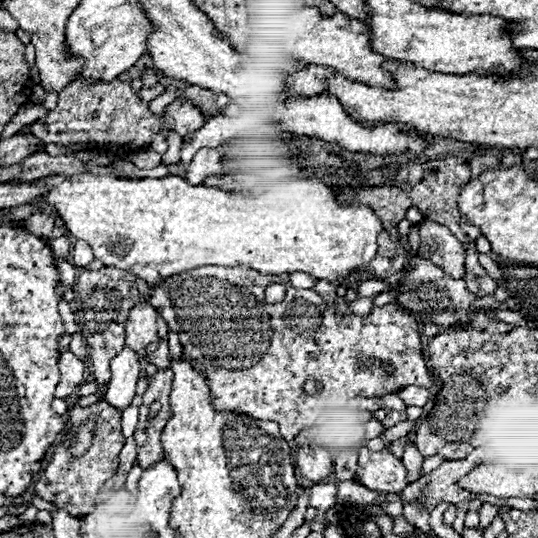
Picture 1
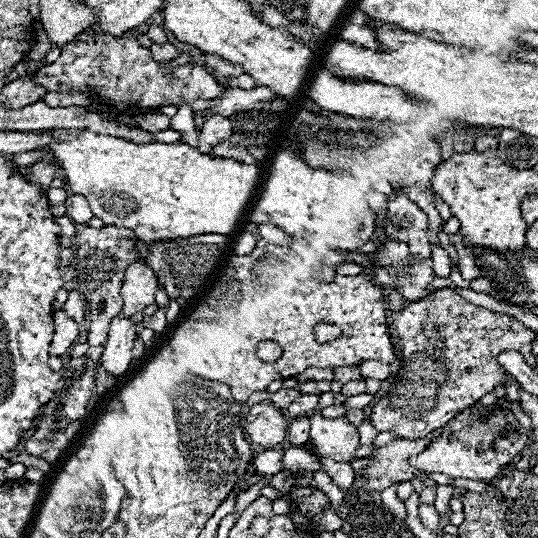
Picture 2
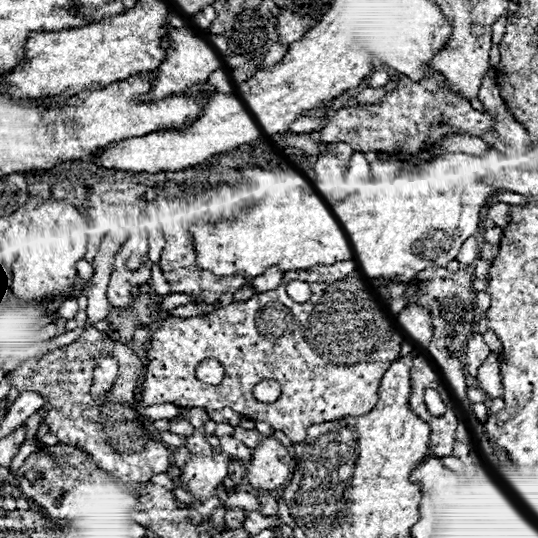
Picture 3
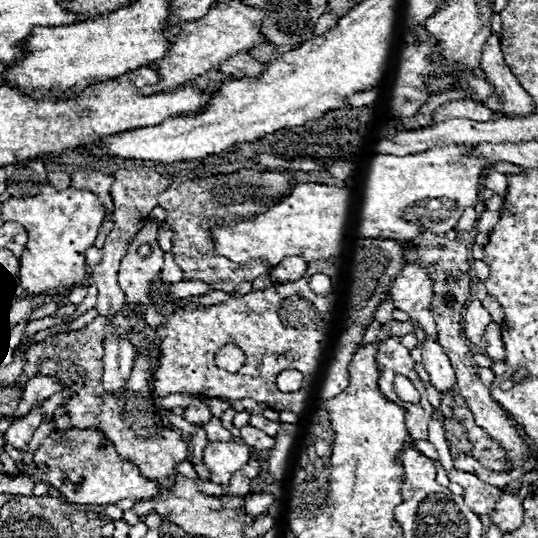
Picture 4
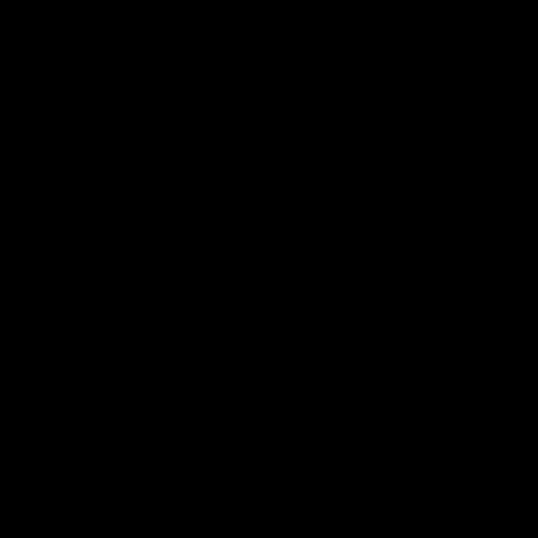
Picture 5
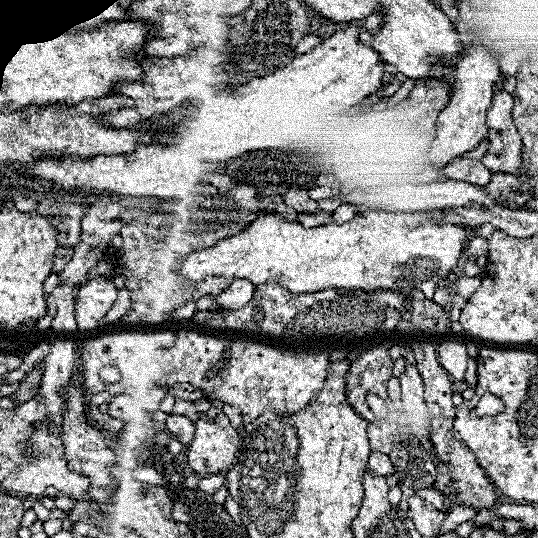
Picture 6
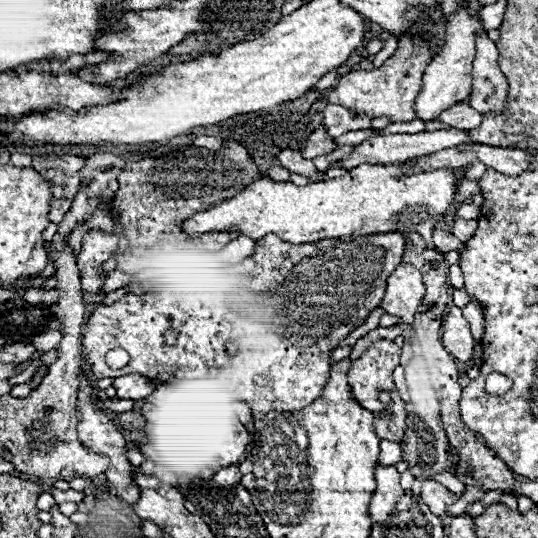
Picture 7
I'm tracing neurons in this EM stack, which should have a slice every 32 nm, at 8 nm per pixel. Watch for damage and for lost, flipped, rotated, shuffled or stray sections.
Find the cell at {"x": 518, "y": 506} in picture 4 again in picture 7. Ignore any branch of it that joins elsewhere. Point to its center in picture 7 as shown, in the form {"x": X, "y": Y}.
{"x": 462, "y": 529}

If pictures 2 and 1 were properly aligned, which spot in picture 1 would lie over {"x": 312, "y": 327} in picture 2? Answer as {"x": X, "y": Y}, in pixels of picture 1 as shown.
{"x": 351, "y": 358}

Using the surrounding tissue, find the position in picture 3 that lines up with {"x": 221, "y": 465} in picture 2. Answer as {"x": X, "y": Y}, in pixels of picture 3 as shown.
{"x": 312, "y": 507}

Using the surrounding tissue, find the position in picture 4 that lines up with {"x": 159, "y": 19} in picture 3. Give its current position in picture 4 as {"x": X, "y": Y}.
{"x": 166, "y": 11}

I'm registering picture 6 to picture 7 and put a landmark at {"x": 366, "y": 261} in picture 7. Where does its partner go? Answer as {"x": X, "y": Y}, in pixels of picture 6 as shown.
{"x": 367, "y": 317}

